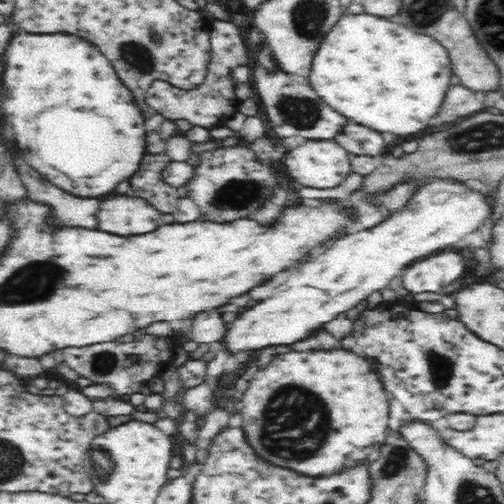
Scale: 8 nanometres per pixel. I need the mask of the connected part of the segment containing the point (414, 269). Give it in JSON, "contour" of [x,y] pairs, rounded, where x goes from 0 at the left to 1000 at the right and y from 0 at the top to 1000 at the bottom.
{"contour":[[[925,498],[877,500],[869,508],[851,508],[812,526],[800,538],[800,567],[812,579],[869,579],[909,556],[925,536]]]}

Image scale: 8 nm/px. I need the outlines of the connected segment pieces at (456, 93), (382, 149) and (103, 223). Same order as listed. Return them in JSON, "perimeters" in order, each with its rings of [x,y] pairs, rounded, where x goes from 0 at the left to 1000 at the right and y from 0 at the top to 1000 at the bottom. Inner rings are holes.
{"perimeters":[[[[893,171],[869,230],[877,234],[877,246],[897,246],[921,230],[937,230],[960,218],[960,198],[942,181],[921,171]]],[[[692,246],[681,264],[667,272],[671,280],[698,308],[728,312],[756,312],[774,302],[778,284],[762,278],[758,266],[738,262],[714,246]]],[[[230,389],[206,397],[194,421],[194,452],[238,468],[294,464],[321,448],[321,425],[282,393]]]]}

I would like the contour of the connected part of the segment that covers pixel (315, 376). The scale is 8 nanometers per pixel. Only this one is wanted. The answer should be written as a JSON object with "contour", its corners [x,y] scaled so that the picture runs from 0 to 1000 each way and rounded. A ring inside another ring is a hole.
{"contour":[[[659,690],[556,702],[504,742],[482,782],[486,865],[492,865],[492,877],[520,909],[548,925],[579,929],[611,944],[651,944],[675,929],[690,929],[730,909],[738,893],[726,889],[766,881],[774,798],[758,746],[746,738],[734,710],[710,706],[698,694]]]}

